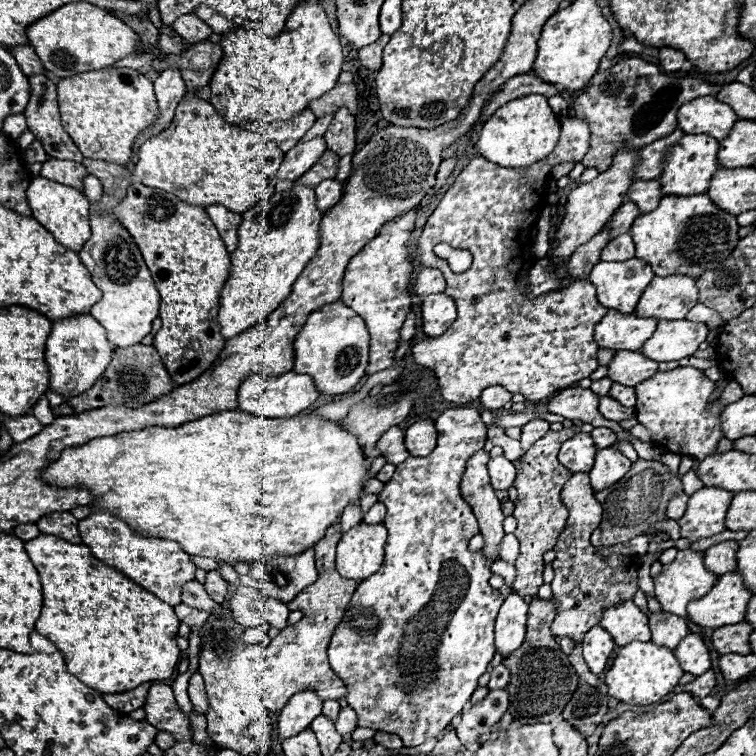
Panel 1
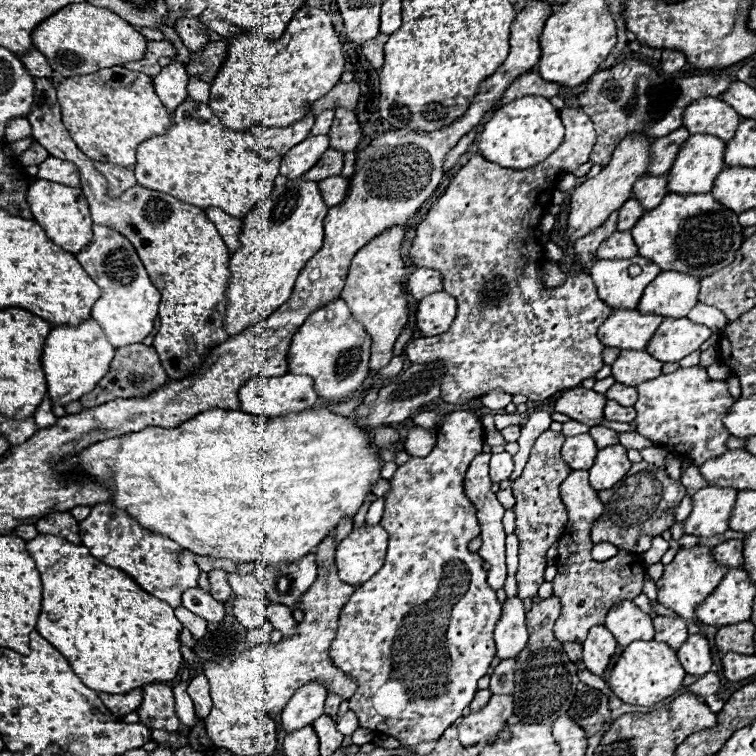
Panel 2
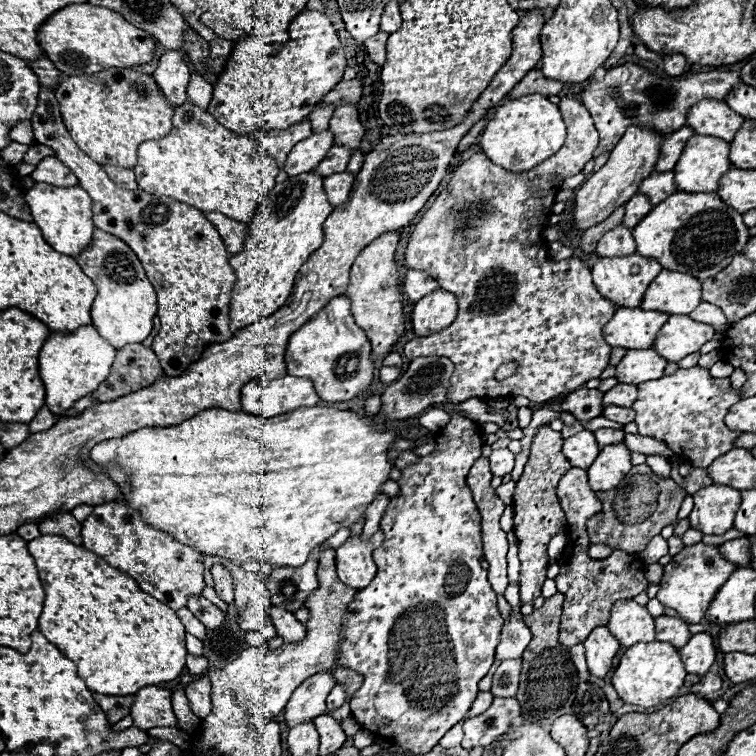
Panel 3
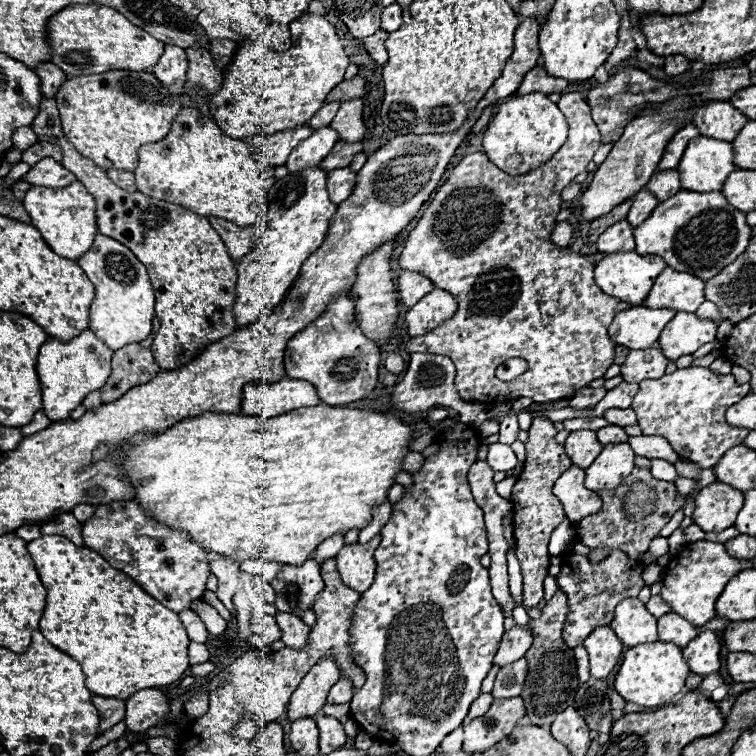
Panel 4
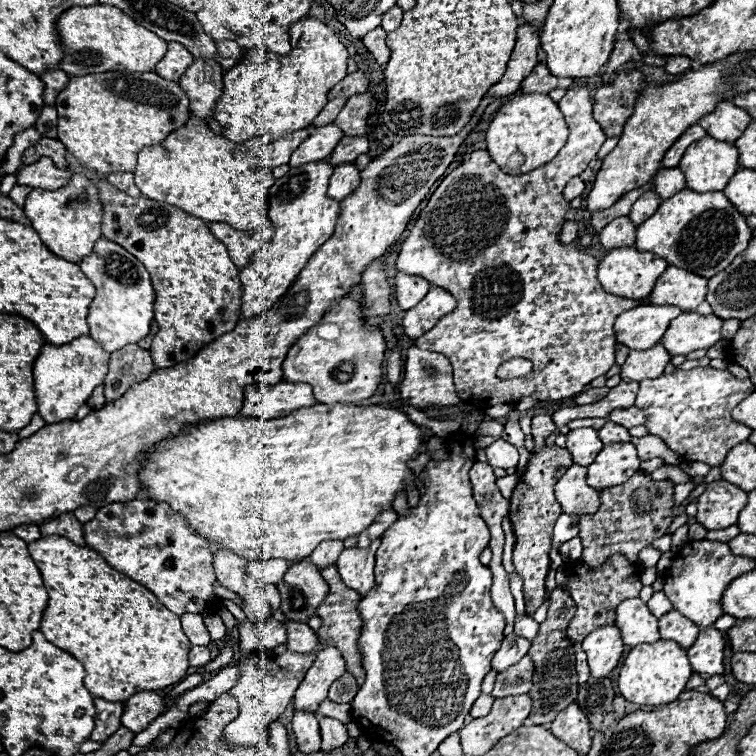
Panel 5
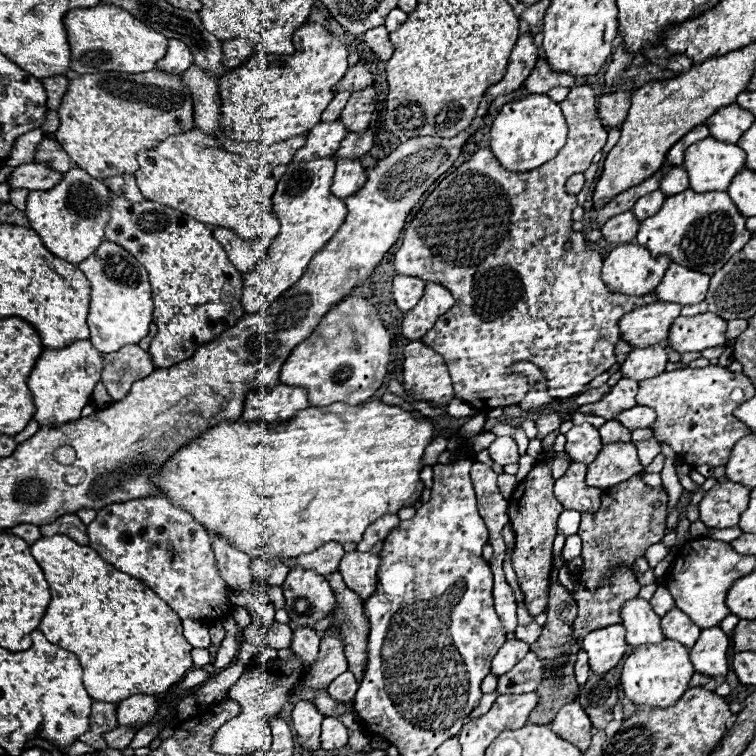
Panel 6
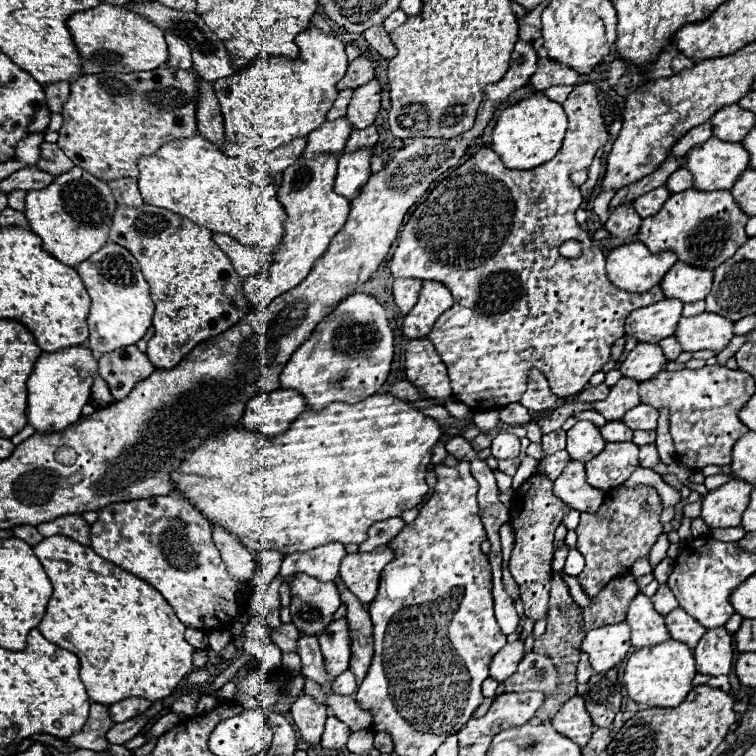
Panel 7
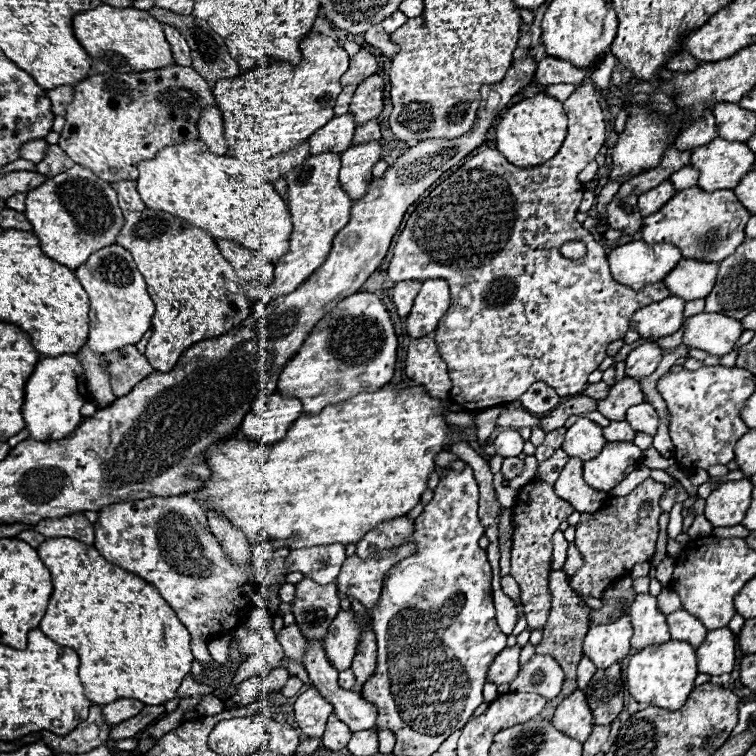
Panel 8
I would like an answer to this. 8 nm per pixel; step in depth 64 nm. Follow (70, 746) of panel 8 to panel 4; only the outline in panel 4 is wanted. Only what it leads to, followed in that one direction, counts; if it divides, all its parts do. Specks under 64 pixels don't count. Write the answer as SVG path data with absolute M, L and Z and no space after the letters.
M94 696L92 702L94 702L94 706L98 708L98 714L100 714L98 734L108 732L114 724L118 724L120 720L124 720L124 712L126 712L126 702L124 700Z

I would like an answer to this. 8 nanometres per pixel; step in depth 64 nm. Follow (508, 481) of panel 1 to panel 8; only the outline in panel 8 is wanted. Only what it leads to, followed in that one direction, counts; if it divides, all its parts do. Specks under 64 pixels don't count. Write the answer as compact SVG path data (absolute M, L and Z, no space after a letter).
M510 428L502 434L496 436L494 440L494 448L496 448L496 454L504 456L504 458L510 458L510 456L518 456L522 452L522 446L524 446L524 438L518 434L518 430Z

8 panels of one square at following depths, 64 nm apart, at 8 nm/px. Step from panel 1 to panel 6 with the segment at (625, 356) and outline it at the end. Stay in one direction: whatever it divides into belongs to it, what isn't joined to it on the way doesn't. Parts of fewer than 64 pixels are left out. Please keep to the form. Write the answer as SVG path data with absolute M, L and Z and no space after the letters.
M660 344L646 346L646 348L632 348L626 360L622 362L622 376L632 380L646 380L658 376L668 362L666 350Z

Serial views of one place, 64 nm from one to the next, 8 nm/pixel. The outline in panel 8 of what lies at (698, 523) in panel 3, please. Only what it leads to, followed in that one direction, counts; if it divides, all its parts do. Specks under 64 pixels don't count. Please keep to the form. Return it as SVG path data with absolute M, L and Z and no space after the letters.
M750 480L722 484L706 498L704 516L712 522L712 526L720 528L742 524L742 516L746 514L746 508L750 508L752 488L754 484Z

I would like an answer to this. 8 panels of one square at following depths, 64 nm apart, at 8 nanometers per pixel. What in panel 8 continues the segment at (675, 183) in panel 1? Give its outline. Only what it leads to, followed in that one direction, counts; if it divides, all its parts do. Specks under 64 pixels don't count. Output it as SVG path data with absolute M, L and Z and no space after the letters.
M716 138L692 152L690 166L700 172L698 188L706 192L732 190L754 168L754 152L744 142Z

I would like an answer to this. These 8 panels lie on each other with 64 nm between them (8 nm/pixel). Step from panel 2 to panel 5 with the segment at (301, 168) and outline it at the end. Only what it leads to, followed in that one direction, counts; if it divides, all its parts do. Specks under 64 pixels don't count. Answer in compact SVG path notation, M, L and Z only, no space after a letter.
M336 124L314 126L312 134L294 150L288 164L296 168L298 164L308 164L310 160L326 160L330 152L334 152L334 144L338 144L342 136L344 132Z

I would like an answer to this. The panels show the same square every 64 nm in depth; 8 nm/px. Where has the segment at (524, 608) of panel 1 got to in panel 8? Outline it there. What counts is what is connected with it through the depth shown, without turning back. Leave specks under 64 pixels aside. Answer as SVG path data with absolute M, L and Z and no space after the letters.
M520 646L514 648L504 648L492 662L490 670L488 670L488 682L502 686L502 684L510 684L516 676L518 676L518 656L520 656Z

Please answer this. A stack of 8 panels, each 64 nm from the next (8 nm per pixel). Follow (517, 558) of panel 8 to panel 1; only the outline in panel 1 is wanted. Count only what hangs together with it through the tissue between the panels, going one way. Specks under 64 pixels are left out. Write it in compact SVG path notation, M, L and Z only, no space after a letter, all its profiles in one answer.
M560 430L560 432L546 432L534 446L524 454L522 468L514 480L514 488L518 492L518 500L514 506L514 516L518 520L516 538L520 540L520 556L516 560L516 580L514 580L514 592L518 596L534 596L542 582L542 570L544 570L544 552L552 550L562 528L566 526L568 510L560 500L560 490L566 484L566 480L572 476L570 470L566 470L558 462L558 448L562 446L562 440L574 436L574 430Z

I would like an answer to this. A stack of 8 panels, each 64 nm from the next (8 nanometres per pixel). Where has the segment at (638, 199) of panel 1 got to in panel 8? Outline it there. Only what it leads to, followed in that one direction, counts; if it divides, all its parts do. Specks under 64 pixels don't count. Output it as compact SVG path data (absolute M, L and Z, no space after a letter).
M686 166L686 168L678 170L678 172L674 172L674 174L670 176L670 180L672 180L672 184L674 184L676 190L694 188L696 182L698 182L698 172L696 172L692 166Z

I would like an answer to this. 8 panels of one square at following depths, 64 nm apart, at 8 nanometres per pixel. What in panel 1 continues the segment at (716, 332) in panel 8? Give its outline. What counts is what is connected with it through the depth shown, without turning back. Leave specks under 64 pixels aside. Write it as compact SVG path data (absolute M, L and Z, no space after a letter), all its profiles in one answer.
M660 320L656 332L646 340L640 352L656 362L682 360L698 350L708 332L706 324L690 320Z

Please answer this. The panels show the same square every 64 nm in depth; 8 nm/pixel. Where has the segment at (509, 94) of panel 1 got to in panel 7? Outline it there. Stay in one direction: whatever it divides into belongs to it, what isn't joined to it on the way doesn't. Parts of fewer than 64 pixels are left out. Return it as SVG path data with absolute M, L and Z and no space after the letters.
M542 58L538 60L538 70L532 74L530 78L530 86L534 90L546 90L550 86L576 86L578 84L578 72L574 72L570 66L562 66L556 64L550 58Z

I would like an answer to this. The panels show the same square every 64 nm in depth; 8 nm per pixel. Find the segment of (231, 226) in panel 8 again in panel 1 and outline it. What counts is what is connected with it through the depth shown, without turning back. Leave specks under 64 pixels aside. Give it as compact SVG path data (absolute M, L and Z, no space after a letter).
M188 94L178 104L172 124L166 130L162 130L158 136L148 138L140 146L138 162L134 168L134 178L150 188L160 188L164 192L170 192L192 206L206 208L212 204L220 204L228 208L230 212L242 214L254 208L254 204L258 204L260 200L268 200L274 194L274 184L278 180L276 170L282 162L282 156L284 152L280 152L280 148L272 140L266 140L258 132L246 132L238 126L224 122L216 114L210 102Z

